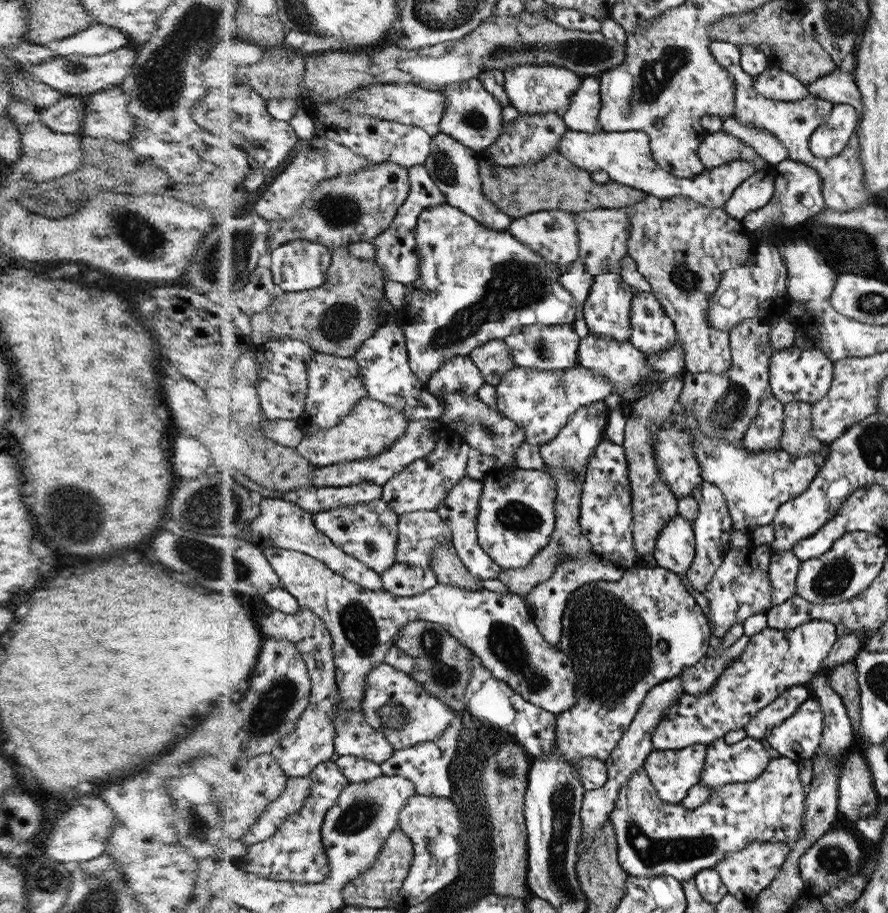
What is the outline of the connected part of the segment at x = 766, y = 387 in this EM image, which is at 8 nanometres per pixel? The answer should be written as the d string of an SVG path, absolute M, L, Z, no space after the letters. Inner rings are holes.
M749 319L729 333L732 345L732 367L721 374L686 372L679 393L679 404L690 405L698 425L709 438L722 438L729 442L743 439L750 423L758 416L762 402L772 396L769 365L772 346L769 342L770 320Z

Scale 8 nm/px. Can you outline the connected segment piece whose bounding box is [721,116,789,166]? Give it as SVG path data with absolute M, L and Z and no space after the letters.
M733 116L723 119L721 130L728 136L740 138L746 146L750 146L759 156L767 160L770 166L776 166L782 160L789 158L787 148L784 148L774 135L762 128L744 126Z

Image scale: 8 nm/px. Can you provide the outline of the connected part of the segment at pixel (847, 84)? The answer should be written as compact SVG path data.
M834 69L830 74L816 79L807 86L813 95L827 97L834 104L846 103L858 110L858 117L863 114L863 101L854 78L849 72Z

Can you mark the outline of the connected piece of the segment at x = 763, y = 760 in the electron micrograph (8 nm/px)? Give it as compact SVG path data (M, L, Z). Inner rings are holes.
M744 736L740 741L729 743L726 739L716 739L708 745L705 756L705 770L702 771L700 784L712 793L730 784L751 782L758 779L768 767L773 752L764 740Z

